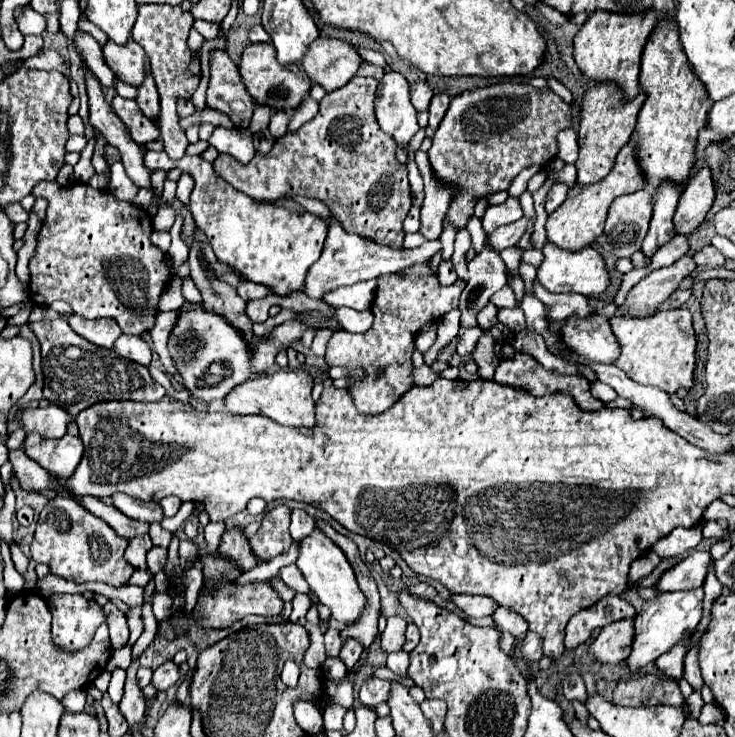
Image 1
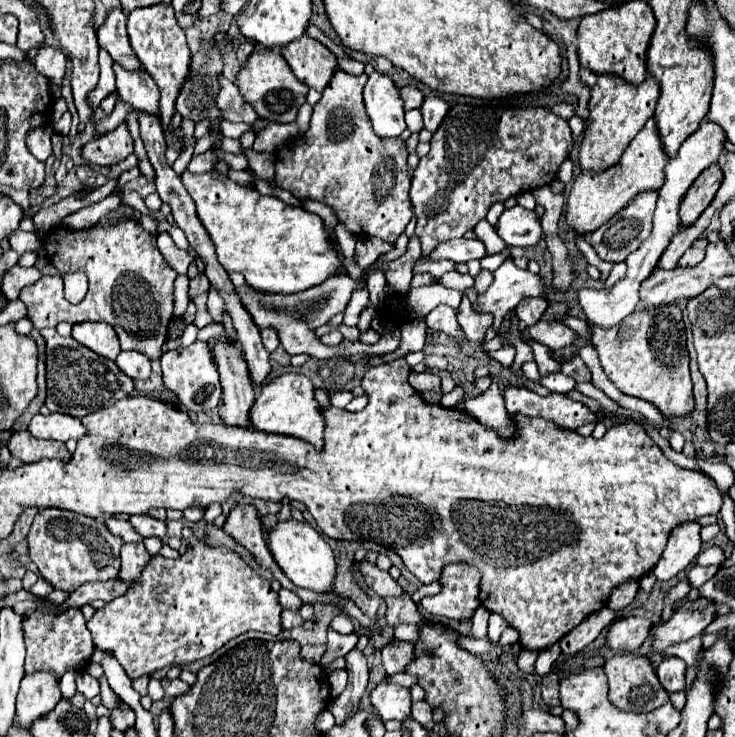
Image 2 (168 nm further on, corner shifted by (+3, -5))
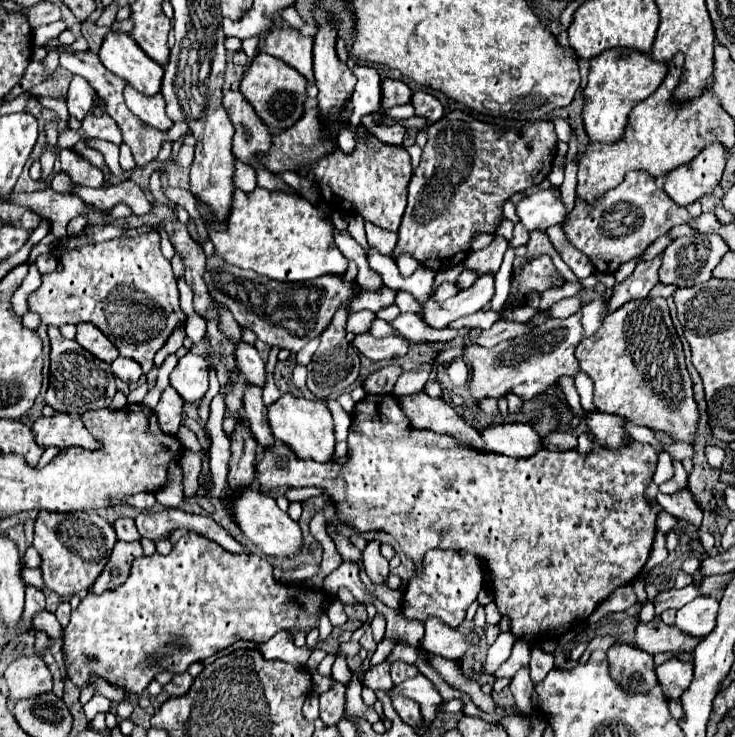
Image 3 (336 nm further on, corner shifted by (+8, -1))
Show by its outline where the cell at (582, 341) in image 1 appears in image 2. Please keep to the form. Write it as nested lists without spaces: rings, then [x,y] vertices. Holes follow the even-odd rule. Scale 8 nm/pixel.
[[[539,320],[529,330],[523,330],[523,338],[533,338],[533,340],[541,342],[543,346],[551,348],[551,350],[563,348],[563,346],[571,344],[571,340],[575,340],[575,336],[577,336],[577,332],[573,332],[563,322],[545,322],[545,320]]]

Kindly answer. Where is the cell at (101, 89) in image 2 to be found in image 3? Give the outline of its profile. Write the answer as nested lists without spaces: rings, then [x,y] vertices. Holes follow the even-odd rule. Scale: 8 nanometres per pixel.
[[[73,75],[68,88],[68,112],[76,116],[78,120],[84,120],[84,116],[92,110],[92,92],[94,88],[88,86],[88,82],[79,75]]]

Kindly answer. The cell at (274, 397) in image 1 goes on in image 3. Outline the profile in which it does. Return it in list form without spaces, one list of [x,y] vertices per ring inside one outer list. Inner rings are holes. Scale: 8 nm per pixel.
[[[292,394],[282,396],[278,402],[268,406],[268,420],[276,440],[286,444],[300,460],[314,460],[314,462],[330,462],[334,454],[334,420],[328,410],[326,402],[318,400],[304,400]]]

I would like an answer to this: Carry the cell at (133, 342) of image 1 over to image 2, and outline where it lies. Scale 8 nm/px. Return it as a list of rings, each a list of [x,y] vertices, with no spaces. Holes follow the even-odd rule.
[[[123,350],[119,356],[117,356],[117,366],[127,374],[131,376],[133,380],[145,380],[149,378],[151,374],[151,362],[147,356],[143,356],[141,352],[135,352],[135,350]]]

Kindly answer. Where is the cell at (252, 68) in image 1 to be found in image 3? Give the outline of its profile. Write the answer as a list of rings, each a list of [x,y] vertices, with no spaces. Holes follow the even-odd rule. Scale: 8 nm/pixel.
[[[258,52],[250,68],[246,70],[240,82],[240,92],[252,104],[252,108],[262,118],[262,122],[272,130],[286,130],[294,126],[296,120],[302,118],[304,102],[308,98],[306,78],[298,76],[298,72],[294,72],[294,68],[290,68],[286,62],[274,56],[268,56],[264,52]]]

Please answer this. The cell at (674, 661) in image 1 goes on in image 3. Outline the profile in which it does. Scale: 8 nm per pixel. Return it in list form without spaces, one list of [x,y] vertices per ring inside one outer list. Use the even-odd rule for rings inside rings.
[[[666,660],[662,666],[656,668],[658,684],[662,686],[662,692],[670,700],[678,700],[682,692],[690,686],[692,680],[692,662],[680,662],[680,660]]]

